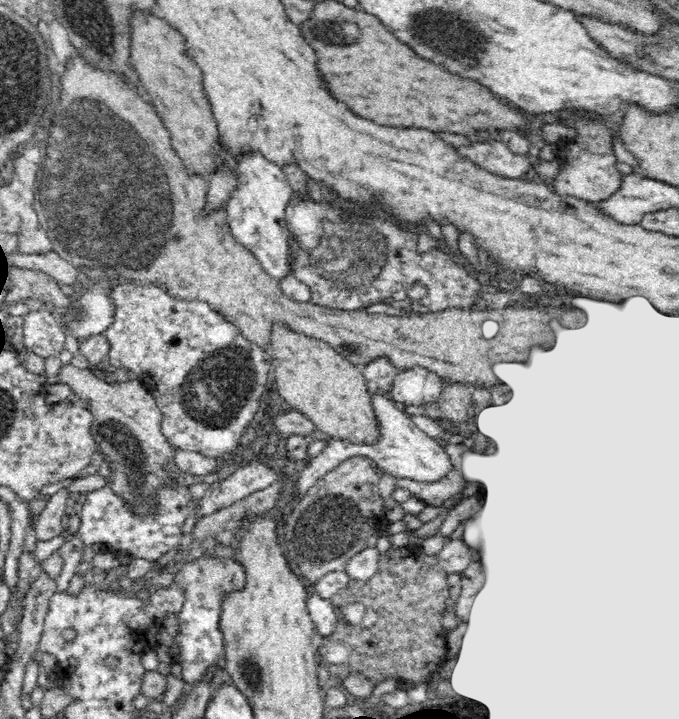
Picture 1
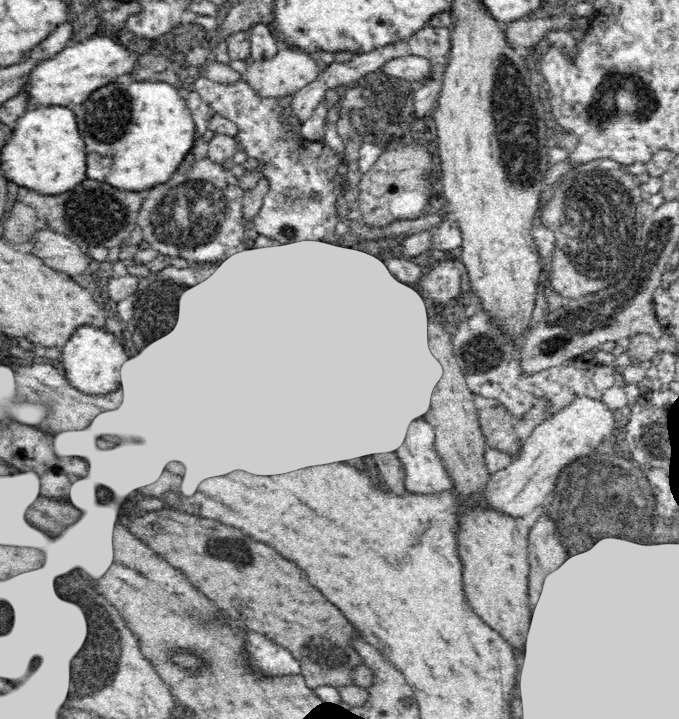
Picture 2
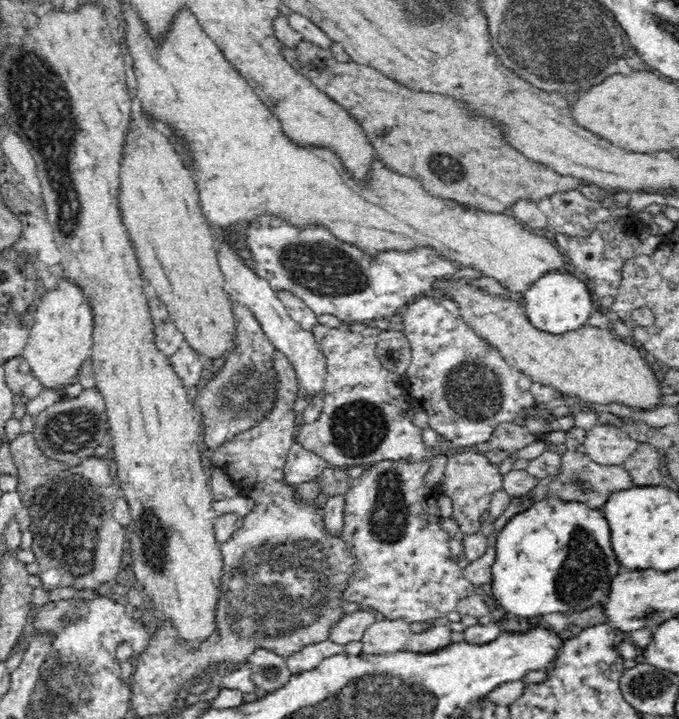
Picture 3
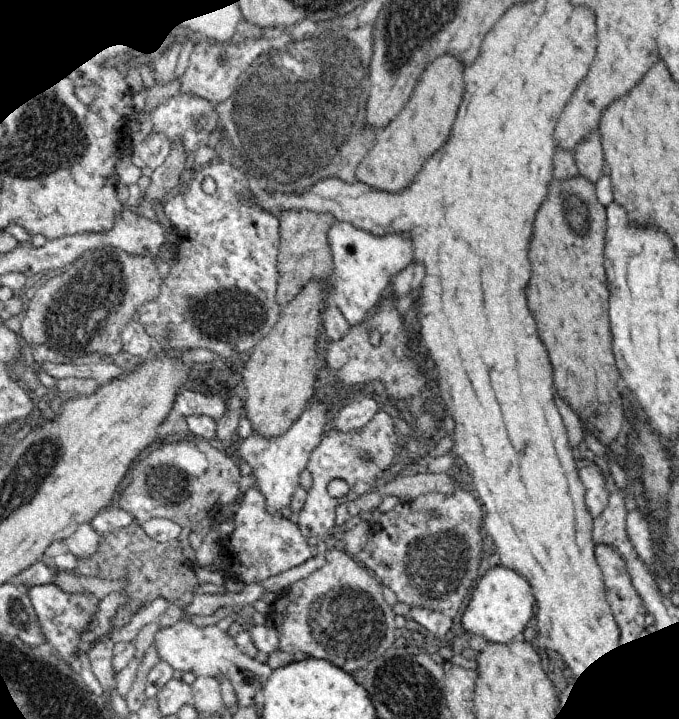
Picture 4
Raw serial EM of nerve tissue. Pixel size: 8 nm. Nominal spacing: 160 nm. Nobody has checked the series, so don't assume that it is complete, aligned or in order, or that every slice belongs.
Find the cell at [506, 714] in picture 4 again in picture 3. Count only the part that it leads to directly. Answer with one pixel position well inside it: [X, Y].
[590, 362]

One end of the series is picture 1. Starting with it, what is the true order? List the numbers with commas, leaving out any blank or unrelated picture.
1, 4, 2, 3

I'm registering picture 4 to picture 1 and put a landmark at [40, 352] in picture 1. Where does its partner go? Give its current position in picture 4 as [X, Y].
[131, 150]

